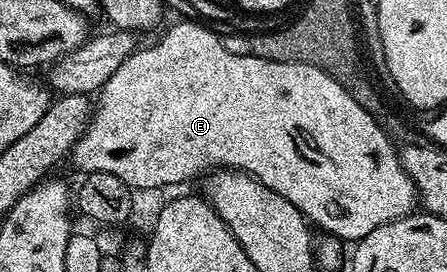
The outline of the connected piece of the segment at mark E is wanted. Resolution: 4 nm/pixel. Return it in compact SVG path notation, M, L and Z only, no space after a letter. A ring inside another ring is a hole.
M180 20L177 23L177 26L170 27L157 40L156 46L148 46L145 50L144 47L137 48L126 60L122 60L118 72L114 72L98 92L94 102L94 113L84 133L77 138L75 146L70 151L71 157L76 157L77 164L84 169L84 172L110 172L122 179L133 191L139 192L139 190L160 190L163 186L176 186L187 178L199 179L221 168L240 170L243 174L254 176L262 184L266 184L266 188L278 192L278 196L286 196L286 200L290 200L294 208L301 210L313 227L321 226L326 230L324 232L327 235L348 244L359 242L361 238L374 232L374 228L404 218L417 209L416 186L412 183L412 178L406 172L404 165L400 163L398 146L391 142L393 139L389 131L381 127L377 115L371 114L364 108L338 80L326 72L312 69L310 63L267 62L255 58L253 54L234 56L233 53L226 52L222 37L217 31L209 30L207 26L201 26L199 22L191 20Z

